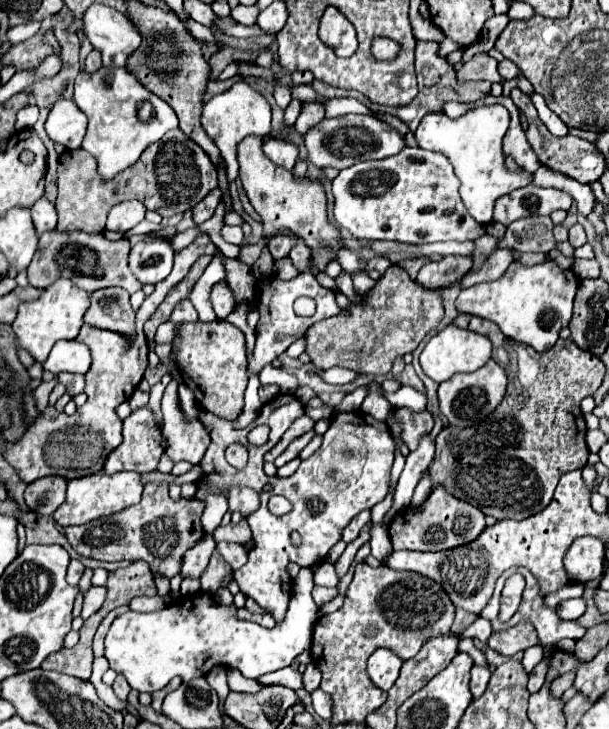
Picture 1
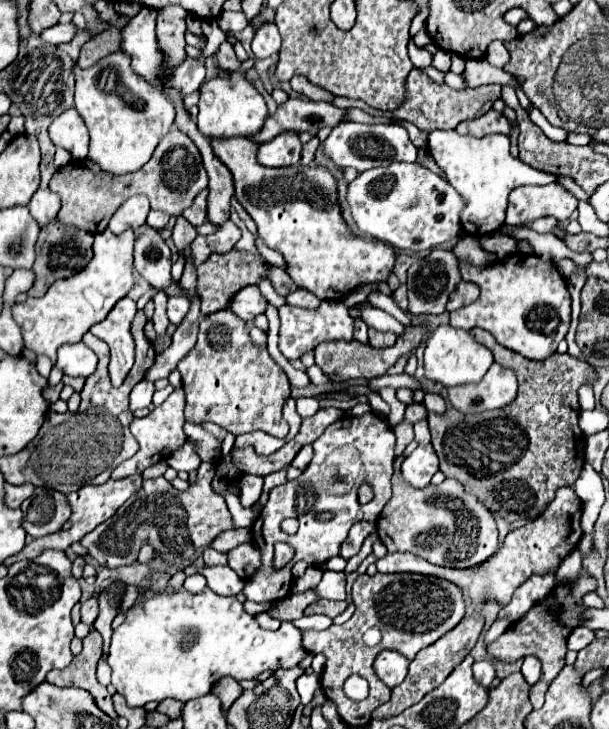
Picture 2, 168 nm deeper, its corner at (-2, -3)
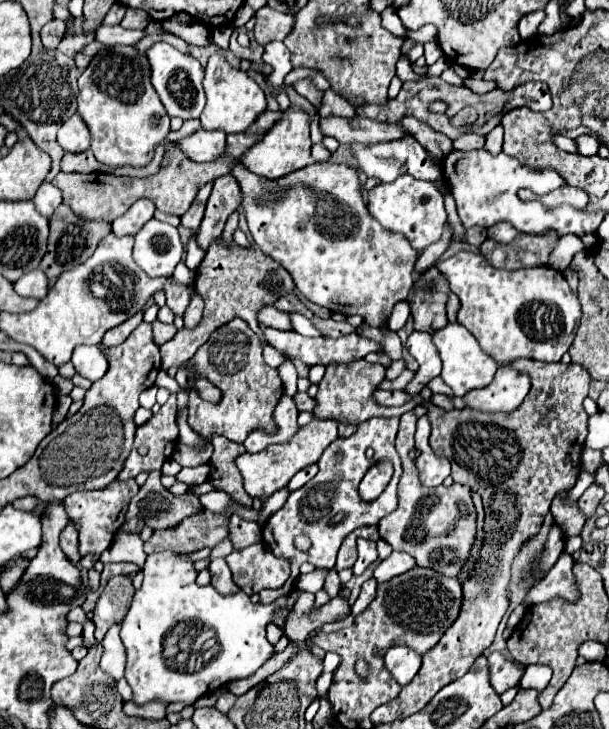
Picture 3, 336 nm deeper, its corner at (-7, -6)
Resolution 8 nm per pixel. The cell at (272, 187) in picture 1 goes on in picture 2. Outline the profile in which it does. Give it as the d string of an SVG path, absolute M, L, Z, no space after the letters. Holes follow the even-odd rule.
M244 137L212 141L216 157L232 171L236 197L250 213L258 225L258 237L266 247L284 255L288 267L286 273L294 279L296 285L306 287L318 299L342 299L348 291L370 281L386 281L394 267L394 251L378 241L360 239L350 233L340 217L340 207L336 203L336 179L324 167L312 169L272 169L256 161L256 149L260 143L254 143Z

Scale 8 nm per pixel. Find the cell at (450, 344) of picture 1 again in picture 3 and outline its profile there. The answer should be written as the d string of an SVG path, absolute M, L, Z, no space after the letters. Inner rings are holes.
M447 324L445 328L441 328L439 332L433 334L433 344L439 350L439 356L443 360L443 372L441 378L445 380L445 384L453 390L455 396L465 396L469 390L475 388L485 388L491 384L495 372L497 372L497 362L485 354L481 350L481 346L477 344L477 340L471 336L469 330L465 330L461 324Z

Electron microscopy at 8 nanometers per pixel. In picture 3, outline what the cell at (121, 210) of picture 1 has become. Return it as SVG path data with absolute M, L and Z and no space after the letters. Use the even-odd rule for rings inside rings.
M137 200L123 216L119 216L113 222L113 234L115 236L127 236L127 234L137 234L139 228L153 218L155 212L155 204L151 200Z

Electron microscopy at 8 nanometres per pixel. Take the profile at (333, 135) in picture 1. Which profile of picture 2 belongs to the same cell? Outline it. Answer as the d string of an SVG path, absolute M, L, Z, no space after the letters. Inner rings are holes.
M342 121L332 129L328 139L322 143L326 159L334 161L338 167L354 167L356 171L368 171L372 167L384 167L392 161L416 161L416 147L408 139L408 133L402 125L364 125L356 121Z

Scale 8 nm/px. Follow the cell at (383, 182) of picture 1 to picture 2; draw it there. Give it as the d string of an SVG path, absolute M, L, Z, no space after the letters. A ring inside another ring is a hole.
M396 161L394 165L360 173L348 183L346 201L360 233L396 249L426 251L462 235L460 213L464 209L464 197L448 185L446 177L440 177L416 161Z

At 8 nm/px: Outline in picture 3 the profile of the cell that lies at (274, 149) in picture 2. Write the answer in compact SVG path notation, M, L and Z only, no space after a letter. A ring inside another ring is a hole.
M289 106L287 110L283 110L281 120L277 120L277 124L273 124L273 128L269 128L269 132L241 156L241 164L247 170L251 170L253 174L263 176L267 180L283 178L295 170L305 168L309 162L311 162L309 114L297 106Z

